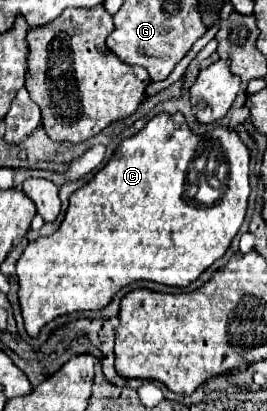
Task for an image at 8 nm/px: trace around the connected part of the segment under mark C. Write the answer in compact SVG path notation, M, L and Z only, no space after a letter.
M161 112L155 118L151 118L143 130L139 130L135 136L131 136L119 144L119 148L113 152L111 160L83 188L79 188L77 192L71 194L69 208L67 208L67 214L65 214L65 220L61 222L61 226L51 236L43 236L43 238L37 238L35 242L29 242L25 252L21 254L21 258L17 262L17 278L19 278L19 304L21 304L21 314L23 314L27 332L31 336L37 336L39 330L47 322L51 322L57 316L75 312L75 310L101 310L113 300L113 296L123 286L131 284L133 280L153 280L159 284L181 286L181 288L189 286L193 280L197 280L205 268L209 268L219 256L225 254L233 236L239 232L239 228L243 224L249 196L251 196L249 160L251 160L251 150L243 144L243 140L239 138L239 134L235 130L229 130L223 124L213 128L205 138L197 136L197 146L195 146L195 132L189 128L189 124L181 112L175 112L175 114Z

